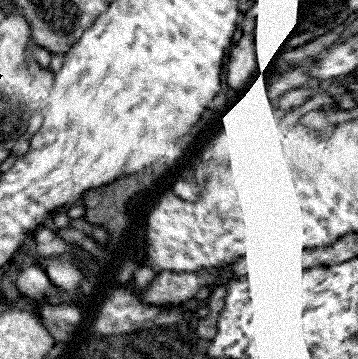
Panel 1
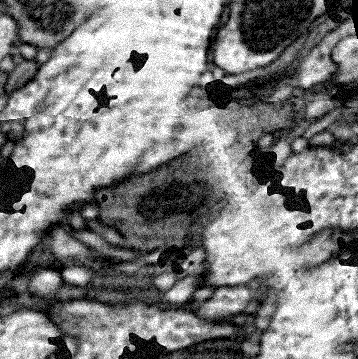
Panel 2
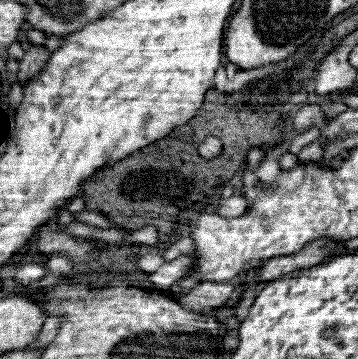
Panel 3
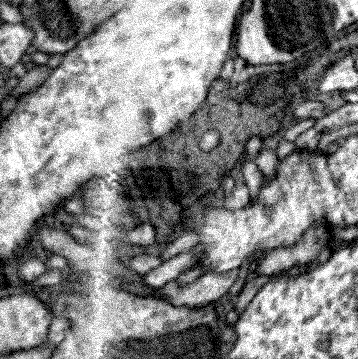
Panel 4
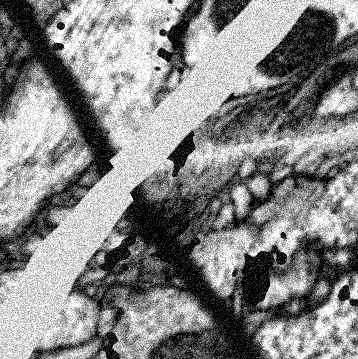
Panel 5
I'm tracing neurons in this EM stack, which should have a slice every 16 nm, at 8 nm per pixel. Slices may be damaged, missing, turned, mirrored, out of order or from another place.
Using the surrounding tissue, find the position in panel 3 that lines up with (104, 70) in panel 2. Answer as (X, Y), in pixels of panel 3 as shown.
(116, 69)

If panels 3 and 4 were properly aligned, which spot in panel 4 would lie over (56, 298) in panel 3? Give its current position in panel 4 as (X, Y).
(59, 301)

